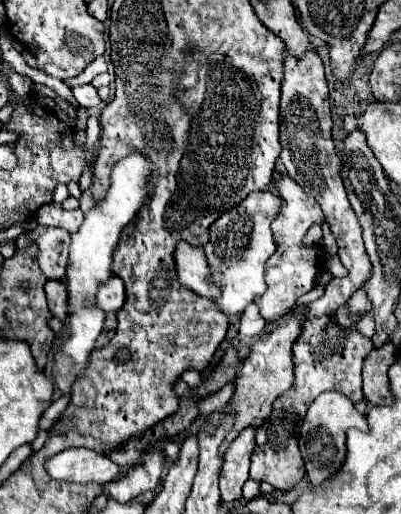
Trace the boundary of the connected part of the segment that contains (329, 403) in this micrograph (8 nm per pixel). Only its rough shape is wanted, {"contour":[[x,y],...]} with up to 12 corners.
{"contour":[[346,395],[310,403],[300,451],[310,487],[342,469],[346,431],[370,431]]}

